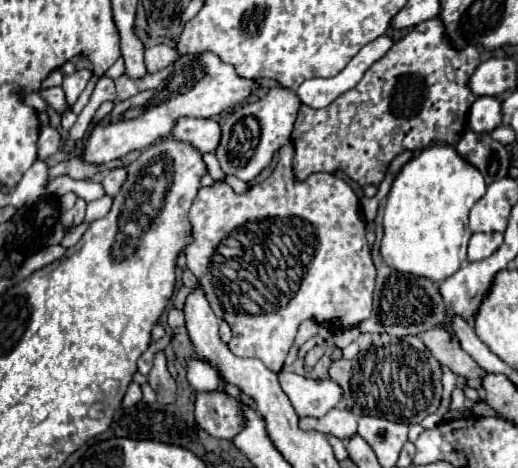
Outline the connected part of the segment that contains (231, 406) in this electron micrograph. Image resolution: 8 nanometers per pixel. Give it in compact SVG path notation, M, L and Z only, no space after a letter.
M196 391L196 423L212 433L212 437L216 439L234 439L246 419L244 419L244 411L242 405L236 397L228 395L228 393L200 393Z

